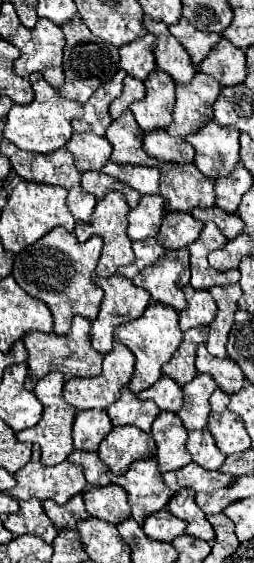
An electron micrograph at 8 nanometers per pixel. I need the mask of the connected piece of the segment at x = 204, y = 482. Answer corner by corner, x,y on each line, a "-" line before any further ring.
189,462
187,466
183,466
181,470
175,472
165,472
163,474
165,484
171,490
181,490
181,488
191,488
195,492
215,492
219,488
225,488
233,482
231,474
223,474
223,472
211,472
201,468
195,462

